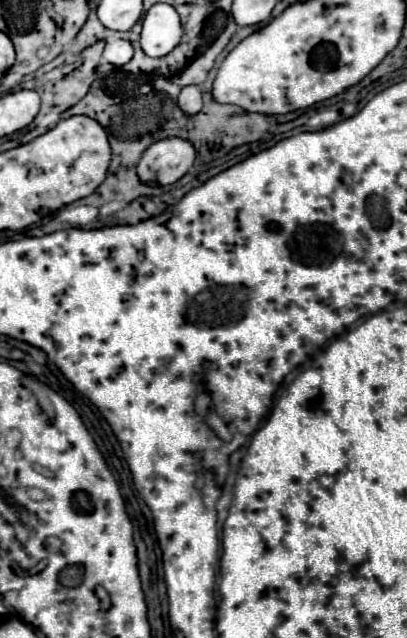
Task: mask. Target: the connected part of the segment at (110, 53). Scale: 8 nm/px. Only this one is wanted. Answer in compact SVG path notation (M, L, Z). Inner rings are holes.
M114 40L114 42L108 42L104 48L104 58L114 66L124 66L126 62L130 62L132 54L134 54L134 48L128 40Z

